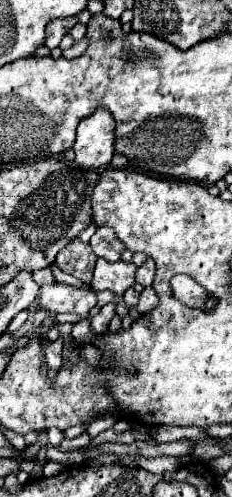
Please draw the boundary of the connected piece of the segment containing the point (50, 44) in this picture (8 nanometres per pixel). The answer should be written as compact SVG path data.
M72 16L72 18L56 18L56 20L48 22L48 26L45 29L46 37L44 45L50 49L58 47L60 40L68 34L66 28L72 28L76 22L78 22L76 16Z

